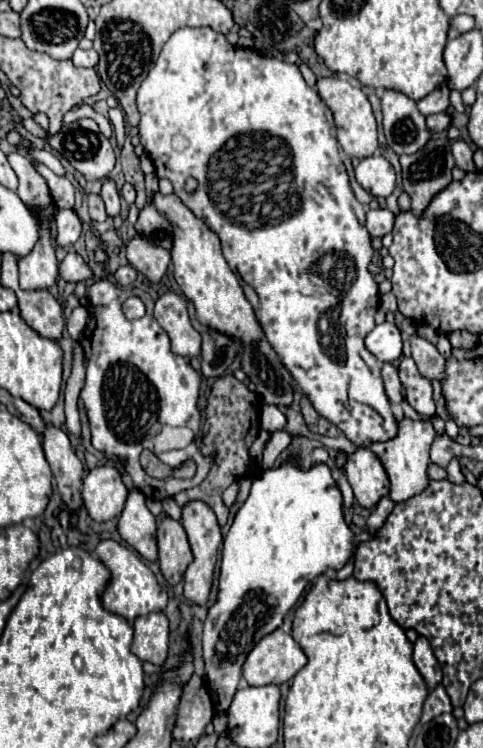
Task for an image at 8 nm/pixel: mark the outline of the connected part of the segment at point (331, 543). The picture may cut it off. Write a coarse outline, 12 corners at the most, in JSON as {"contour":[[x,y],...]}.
{"contour":[[326,464],[252,482],[224,538],[204,680],[256,642],[354,544]]}

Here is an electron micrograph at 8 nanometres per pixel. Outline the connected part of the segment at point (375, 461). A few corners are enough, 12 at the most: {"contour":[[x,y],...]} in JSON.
{"contour":[[366,446],[344,470],[358,504],[374,508],[390,490],[380,458]]}

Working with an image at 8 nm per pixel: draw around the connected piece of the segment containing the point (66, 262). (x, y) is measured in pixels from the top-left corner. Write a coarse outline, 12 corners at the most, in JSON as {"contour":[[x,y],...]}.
{"contour":[[76,252],[58,264],[64,282],[92,276],[88,264]]}

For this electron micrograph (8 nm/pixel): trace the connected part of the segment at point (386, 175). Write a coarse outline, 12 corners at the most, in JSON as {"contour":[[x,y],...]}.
{"contour":[[380,154],[354,168],[358,184],[376,198],[394,190],[394,168]]}

